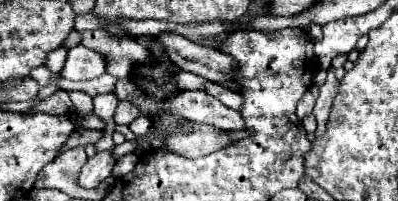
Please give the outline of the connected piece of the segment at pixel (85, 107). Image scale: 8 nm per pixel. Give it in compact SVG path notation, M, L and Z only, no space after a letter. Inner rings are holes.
M73 91L69 93L75 109L81 113L81 115L89 115L93 111L93 99L87 95L87 93L79 93L79 91Z

